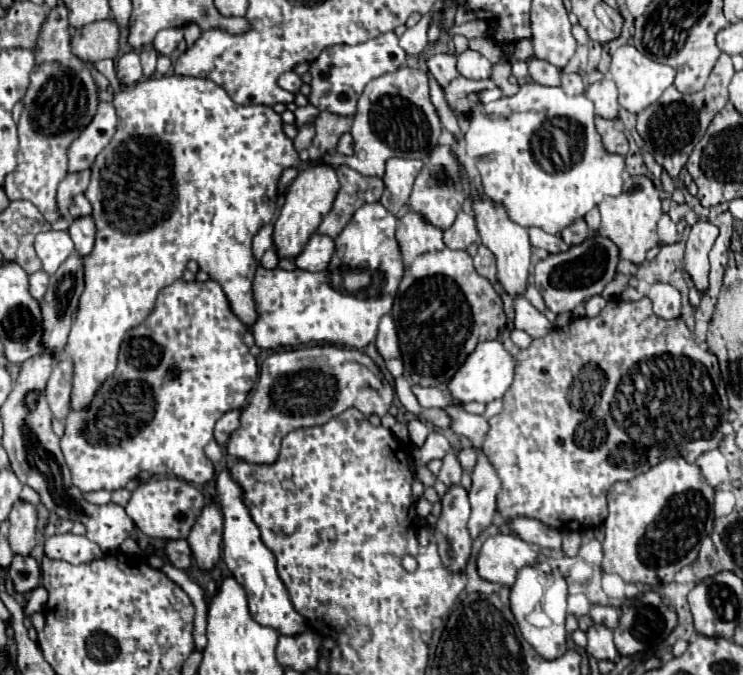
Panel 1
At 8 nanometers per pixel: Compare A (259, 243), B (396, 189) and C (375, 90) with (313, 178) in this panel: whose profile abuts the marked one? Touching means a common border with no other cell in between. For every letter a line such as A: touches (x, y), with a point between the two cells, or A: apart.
A: touches (272, 234)
B: apart
C: touches (326, 165)

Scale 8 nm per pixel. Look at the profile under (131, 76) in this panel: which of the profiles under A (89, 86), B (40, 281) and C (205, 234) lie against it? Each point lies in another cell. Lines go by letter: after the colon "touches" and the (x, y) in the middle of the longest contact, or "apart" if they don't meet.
A: apart
B: apart
C: touches (134, 84)

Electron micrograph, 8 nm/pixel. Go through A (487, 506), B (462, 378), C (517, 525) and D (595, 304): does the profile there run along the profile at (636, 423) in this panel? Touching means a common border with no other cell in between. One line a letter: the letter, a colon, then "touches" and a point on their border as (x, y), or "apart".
A: touches (497, 476)
B: touches (513, 377)
C: touches (538, 521)
D: touches (599, 313)

